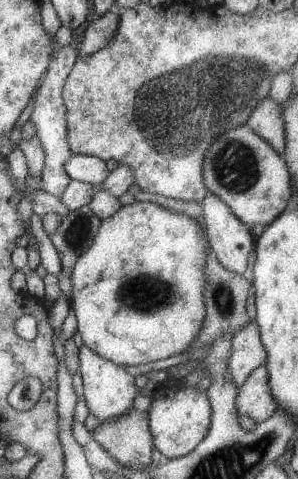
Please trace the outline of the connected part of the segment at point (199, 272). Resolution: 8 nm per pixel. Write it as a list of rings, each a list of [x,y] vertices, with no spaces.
[[[137,202],[121,205],[112,215],[103,219],[96,230],[89,248],[77,257],[73,270],[69,277],[72,282],[72,305],[77,318],[77,329],[81,335],[82,343],[101,358],[122,365],[142,365],[149,361],[158,361],[176,353],[186,351],[190,342],[197,336],[202,320],[205,316],[203,300],[203,287],[205,286],[204,264],[208,253],[207,238],[204,227],[200,221],[186,217],[184,214],[177,214],[163,207],[150,202]]]

